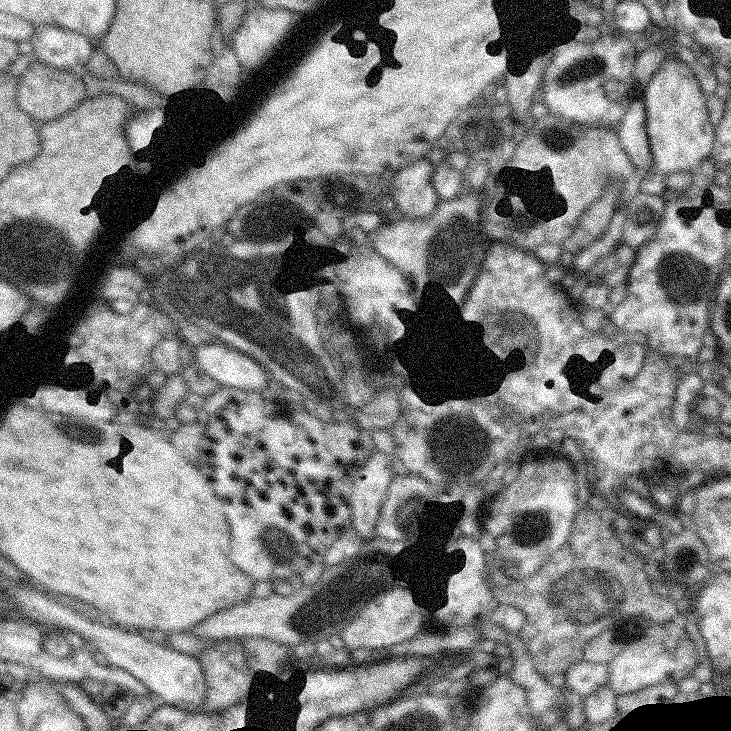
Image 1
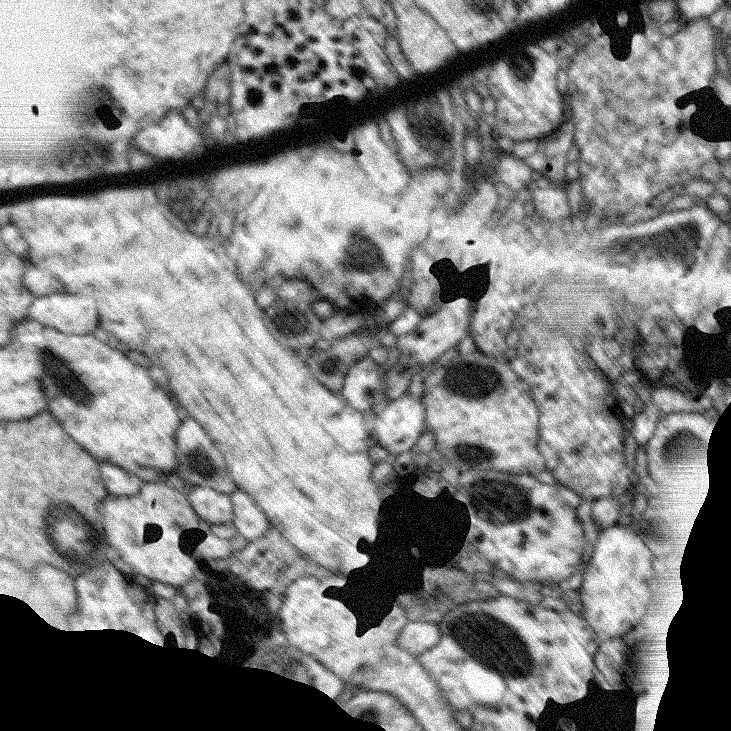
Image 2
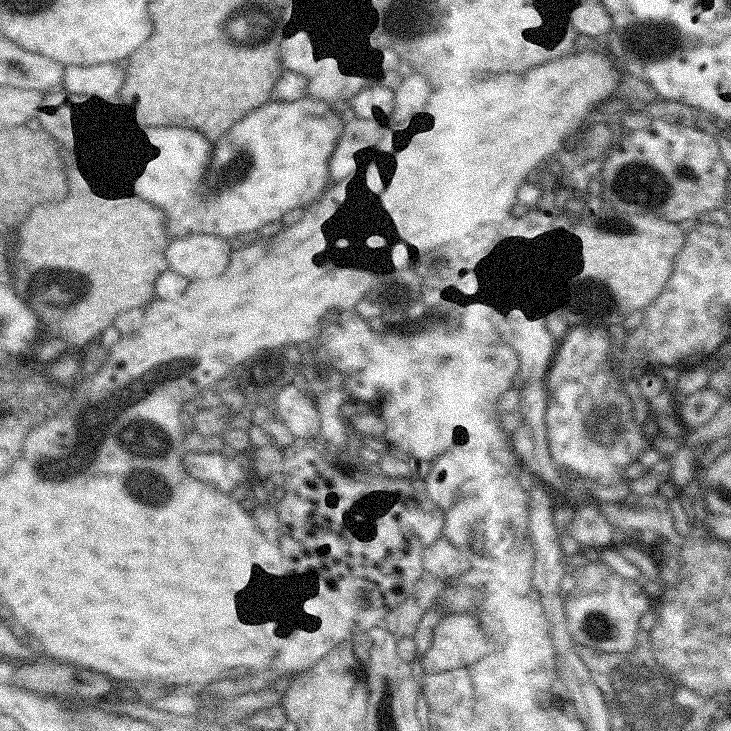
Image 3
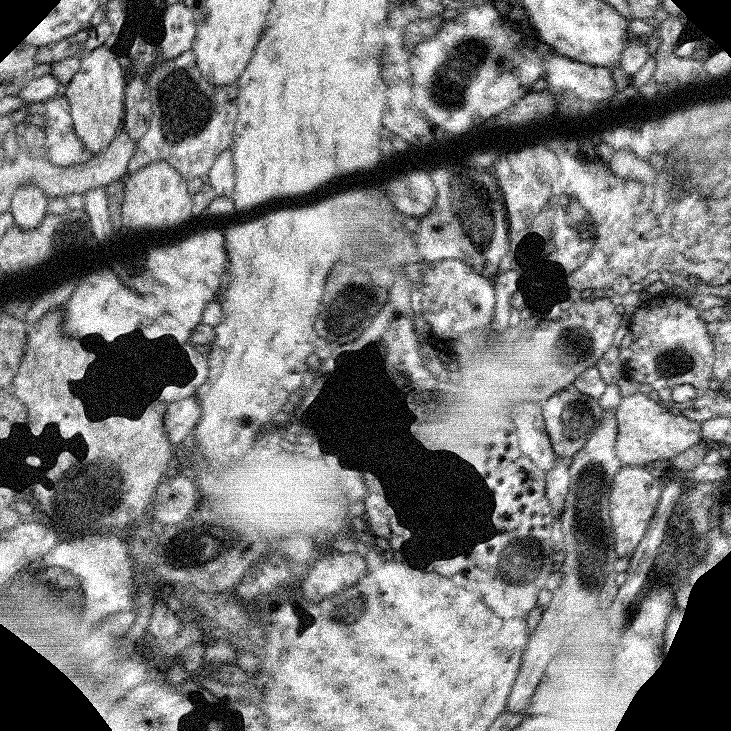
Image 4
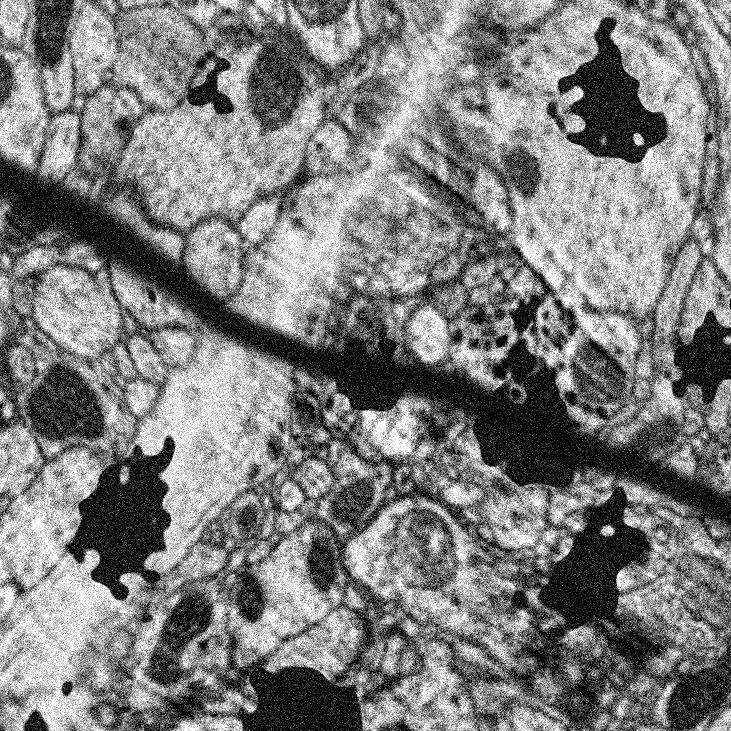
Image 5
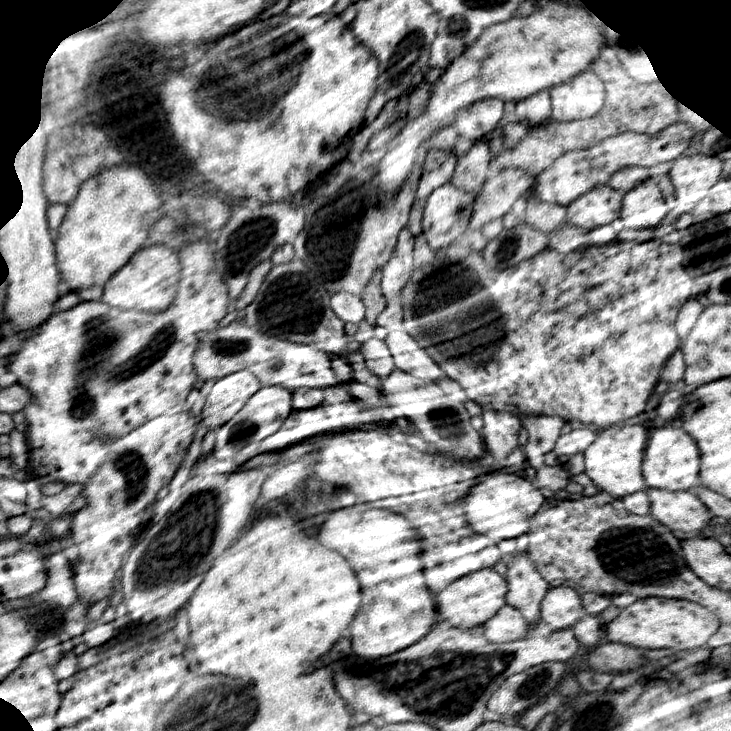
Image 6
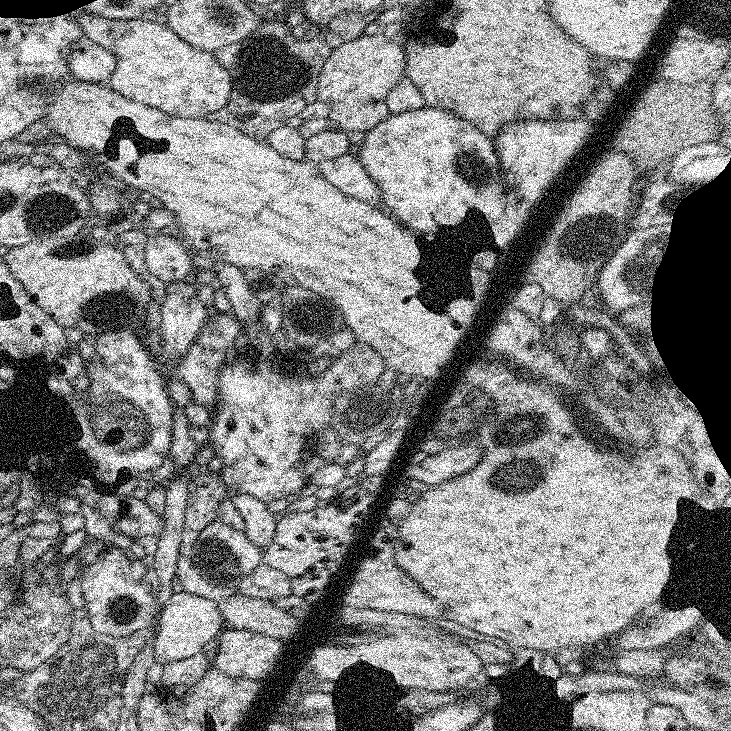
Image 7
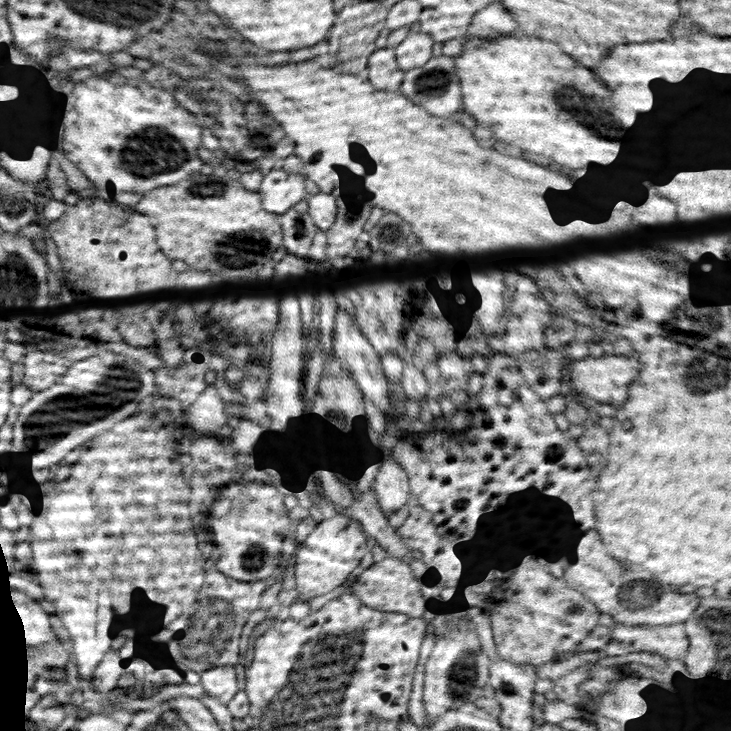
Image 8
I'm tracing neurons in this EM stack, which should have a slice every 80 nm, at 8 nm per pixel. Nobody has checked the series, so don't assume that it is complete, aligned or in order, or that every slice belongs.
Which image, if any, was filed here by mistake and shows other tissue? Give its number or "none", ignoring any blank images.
6

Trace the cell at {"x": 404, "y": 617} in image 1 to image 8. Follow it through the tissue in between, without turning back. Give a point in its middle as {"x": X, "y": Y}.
{"x": 386, "y": 583}

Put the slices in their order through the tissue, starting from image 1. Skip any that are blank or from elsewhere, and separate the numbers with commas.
1, 4, 5, 7, 3, 2, 8

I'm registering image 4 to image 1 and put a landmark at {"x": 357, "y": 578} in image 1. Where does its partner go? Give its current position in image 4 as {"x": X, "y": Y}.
{"x": 587, "y": 503}

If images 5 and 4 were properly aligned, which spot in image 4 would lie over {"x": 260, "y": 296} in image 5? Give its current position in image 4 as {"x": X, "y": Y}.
{"x": 219, "y": 385}

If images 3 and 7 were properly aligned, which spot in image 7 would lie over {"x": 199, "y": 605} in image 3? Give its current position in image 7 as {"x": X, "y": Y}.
{"x": 516, "y": 573}

